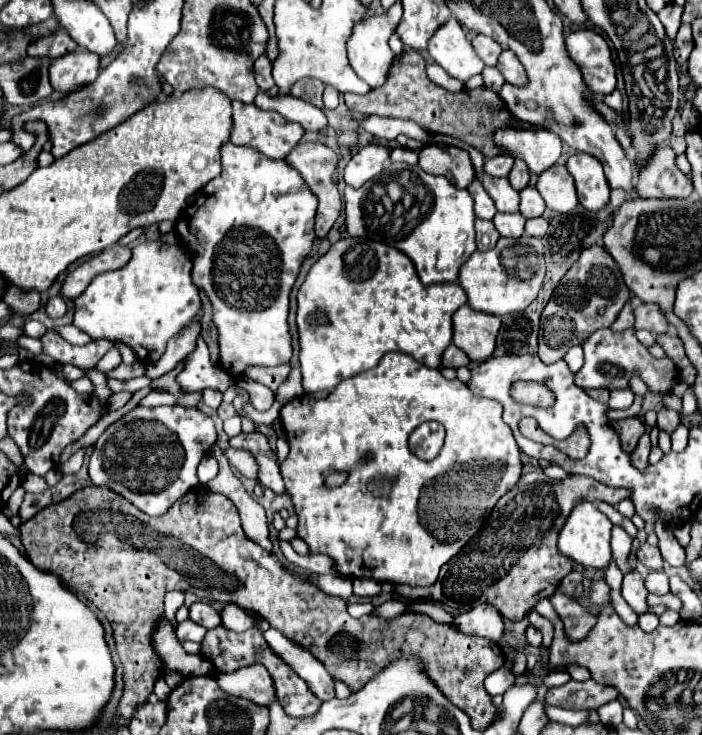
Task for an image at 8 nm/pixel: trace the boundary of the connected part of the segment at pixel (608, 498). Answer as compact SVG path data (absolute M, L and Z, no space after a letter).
M542 470L524 474L520 482L498 500L478 534L442 568L434 586L412 588L400 584L394 590L404 598L432 600L452 610L470 610L480 604L492 604L508 620L520 622L540 598L550 598L558 590L558 582L574 570L574 562L556 548L558 532L574 504L578 500L602 500L616 506L624 498L628 498L626 490L610 488L586 476L550 482Z

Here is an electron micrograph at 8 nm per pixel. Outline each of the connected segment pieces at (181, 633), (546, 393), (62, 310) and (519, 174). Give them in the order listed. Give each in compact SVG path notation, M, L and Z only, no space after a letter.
M184 620L178 624L178 638L180 640L192 640L192 642L202 642L204 634L206 634L206 628L192 622L192 620Z
M514 382L512 384L512 398L526 406L542 406L548 408L554 402L554 394L538 382Z
M56 296L56 298L50 298L48 304L46 304L46 312L50 318L62 318L66 314L66 302L64 298Z
M516 158L514 160L514 166L512 166L510 174L508 174L508 180L514 186L514 190L518 190L518 192L522 188L526 188L528 186L528 180L530 180L530 170L528 170L526 162L522 162L520 158Z

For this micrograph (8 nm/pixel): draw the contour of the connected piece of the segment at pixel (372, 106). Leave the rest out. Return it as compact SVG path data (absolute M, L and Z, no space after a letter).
M406 50L400 56L394 58L390 66L390 74L384 86L378 90L370 90L364 96L358 94L344 94L344 104L348 110L362 112L362 114L376 114L376 116L390 116L390 118L402 118L402 120L412 120L420 124L426 132L430 134L448 134L448 136L458 136L466 138L470 144L474 144L486 158L498 156L498 154L508 154L494 142L494 132L502 126L518 126L526 130L544 130L542 126L532 126L532 124L522 124L518 122L506 108L502 98L486 86L474 88L474 90L460 90L460 92L448 92L434 82L426 78L426 60L420 52L416 50Z

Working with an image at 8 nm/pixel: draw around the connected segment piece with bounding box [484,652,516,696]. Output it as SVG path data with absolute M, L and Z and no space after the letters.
M510 652L510 654L506 654L506 664L504 664L502 668L494 670L492 674L488 674L488 678L486 678L484 686L486 686L486 692L488 692L490 696L503 695L506 690L514 684L516 674L512 674L512 672L510 672L512 660L514 660L514 654Z

